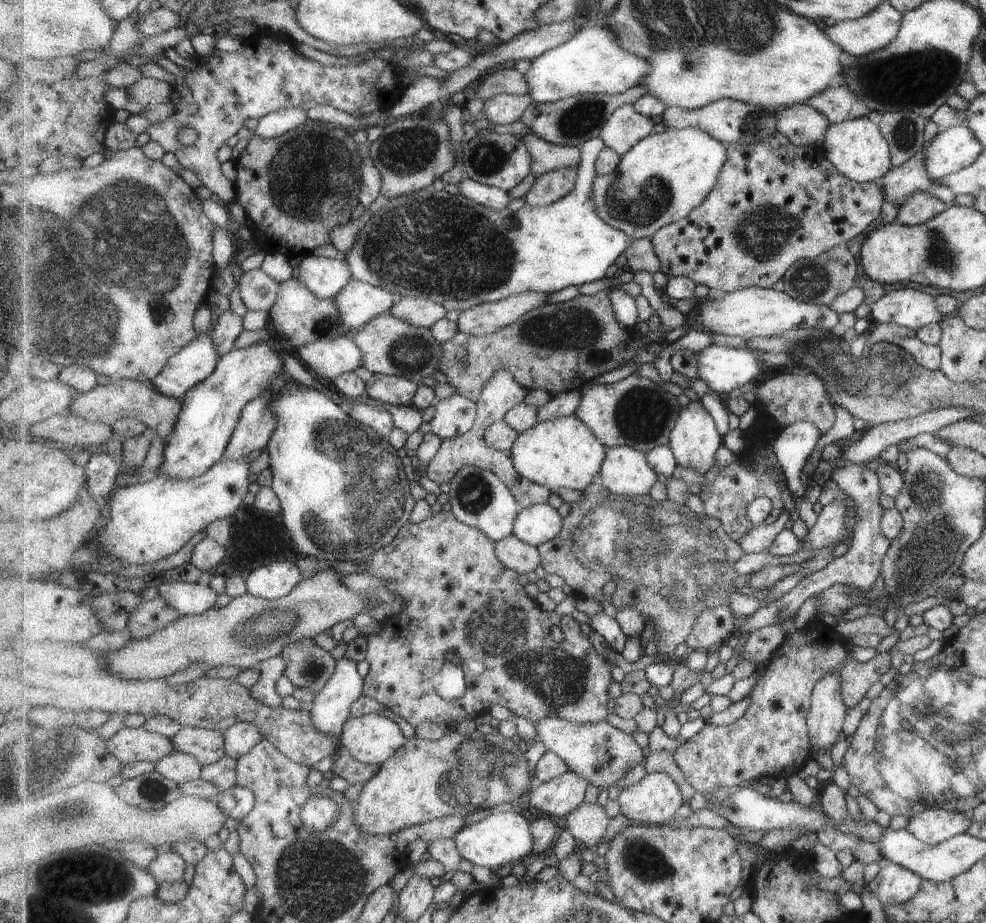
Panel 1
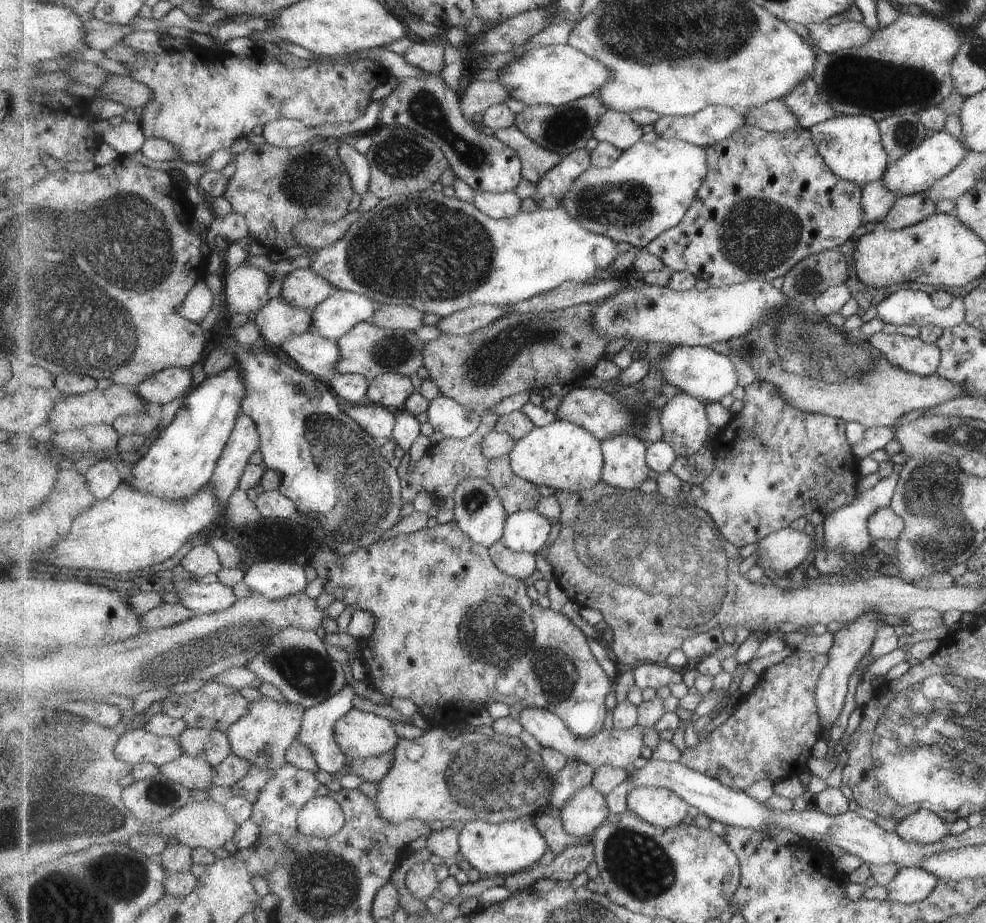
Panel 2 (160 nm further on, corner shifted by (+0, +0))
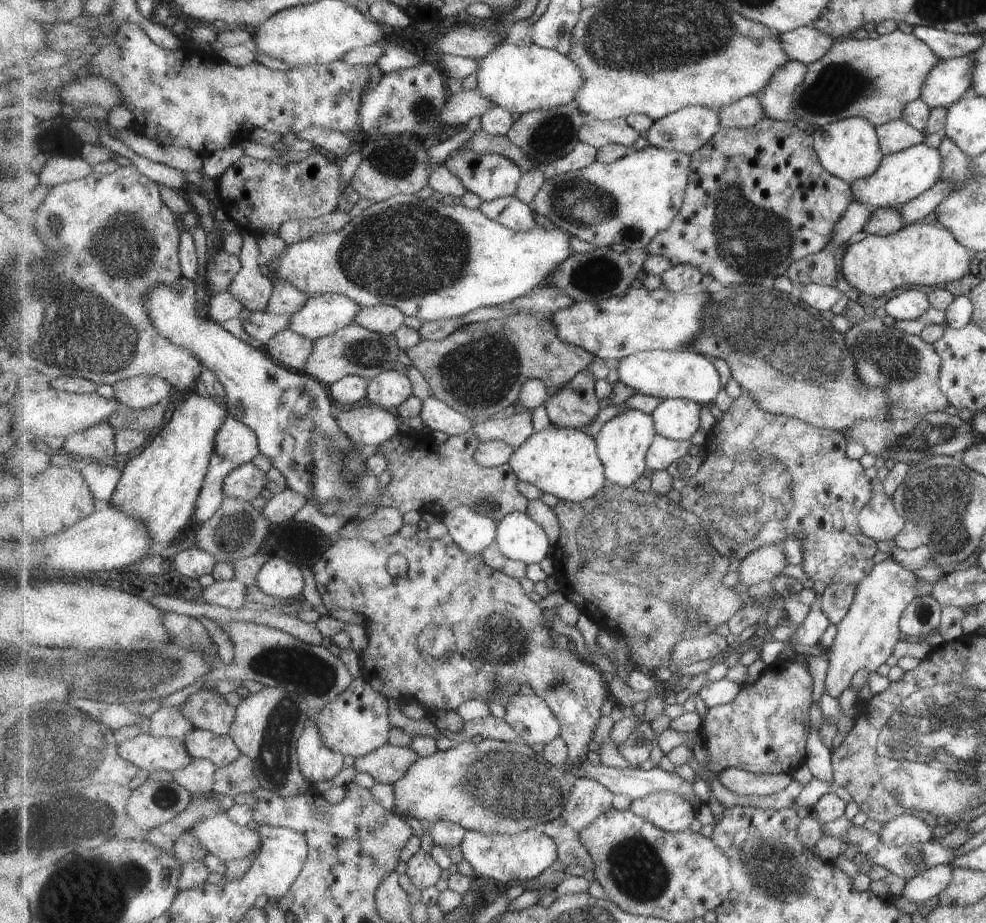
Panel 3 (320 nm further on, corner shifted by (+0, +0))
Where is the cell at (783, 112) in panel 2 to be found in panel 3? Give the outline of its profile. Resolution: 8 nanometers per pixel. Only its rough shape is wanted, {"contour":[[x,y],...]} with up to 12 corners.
{"contour":[[757,95],[719,108],[722,127],[742,129],[767,116]]}

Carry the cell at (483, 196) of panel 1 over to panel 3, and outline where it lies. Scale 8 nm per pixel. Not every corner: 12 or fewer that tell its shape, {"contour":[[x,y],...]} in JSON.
{"contour":[[515,195],[484,201],[489,218],[516,231],[537,224],[534,208]]}

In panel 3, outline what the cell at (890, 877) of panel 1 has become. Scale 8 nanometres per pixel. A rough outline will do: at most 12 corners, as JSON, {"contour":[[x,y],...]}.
{"contour":[[949,864],[907,880],[900,896],[918,905],[941,893],[952,878]]}

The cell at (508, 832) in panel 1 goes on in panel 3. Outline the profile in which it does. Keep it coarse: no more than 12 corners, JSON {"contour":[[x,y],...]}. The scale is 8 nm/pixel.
{"contour":[[539,828],[467,830],[474,876],[503,887],[535,880],[558,858]]}

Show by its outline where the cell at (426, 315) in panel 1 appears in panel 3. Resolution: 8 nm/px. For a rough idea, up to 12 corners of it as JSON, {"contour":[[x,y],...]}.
{"contour":[[393,305],[365,307],[353,319],[367,330],[393,335],[405,315]]}

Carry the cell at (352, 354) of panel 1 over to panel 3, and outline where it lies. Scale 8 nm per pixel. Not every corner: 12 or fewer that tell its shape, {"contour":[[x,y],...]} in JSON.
{"contour":[[285,329],[263,348],[279,364],[303,371],[314,341]]}

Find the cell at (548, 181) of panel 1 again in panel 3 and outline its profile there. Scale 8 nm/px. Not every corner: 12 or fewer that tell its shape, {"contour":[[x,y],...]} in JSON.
{"contour":[[581,141],[575,150],[544,166],[546,178],[584,169],[598,148]]}

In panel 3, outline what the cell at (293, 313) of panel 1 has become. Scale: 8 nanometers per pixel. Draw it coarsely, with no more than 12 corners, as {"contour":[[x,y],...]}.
{"contour":[[257,310],[242,322],[262,347],[287,329],[290,315]]}

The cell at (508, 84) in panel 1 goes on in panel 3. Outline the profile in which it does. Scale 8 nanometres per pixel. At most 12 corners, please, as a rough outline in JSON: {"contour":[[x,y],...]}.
{"contour":[[479,88],[450,94],[438,115],[459,127],[493,108]]}

